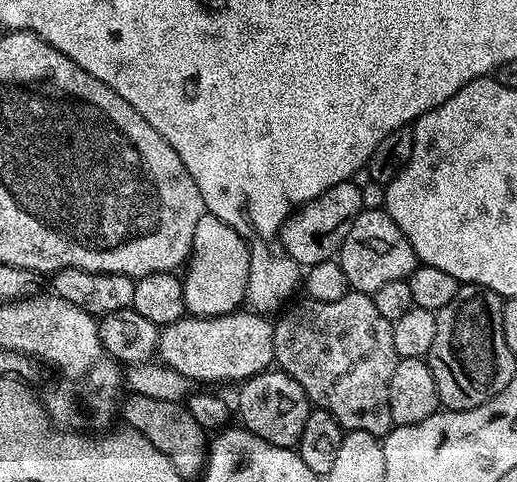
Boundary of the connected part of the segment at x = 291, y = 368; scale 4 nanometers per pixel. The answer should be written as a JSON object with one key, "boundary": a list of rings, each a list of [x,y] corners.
{"boundary":[[[348,291],[336,302],[303,301],[287,307],[277,317],[274,364],[300,382],[311,405],[328,410],[343,430],[364,430],[386,437],[395,427],[388,406],[388,386],[400,359],[392,342],[393,323],[376,310],[373,295],[364,292]]]}

